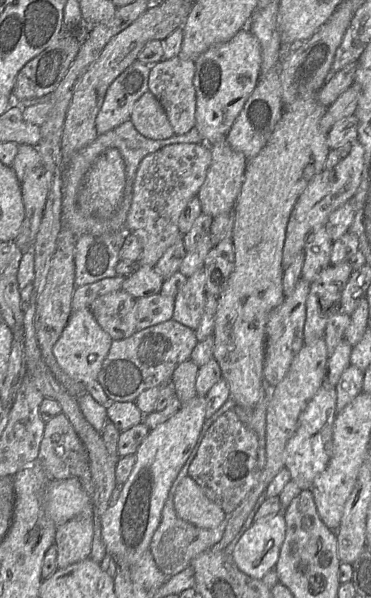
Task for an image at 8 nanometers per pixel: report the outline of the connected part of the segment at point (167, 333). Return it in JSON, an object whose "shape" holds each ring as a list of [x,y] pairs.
{"shape":[[[173,319],[139,330],[128,338],[112,341],[97,381],[110,402],[135,402],[144,390],[171,383],[174,370],[190,359],[197,343],[195,331]]]}

